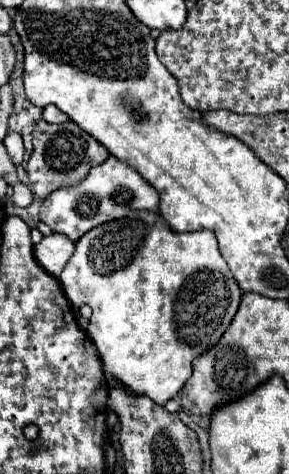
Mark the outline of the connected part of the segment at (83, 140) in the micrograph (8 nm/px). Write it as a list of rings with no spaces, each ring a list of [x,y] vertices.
[[[39,121],[33,129],[33,147],[35,149],[27,163],[27,173],[31,179],[33,195],[39,199],[45,199],[49,193],[53,193],[59,187],[75,185],[89,173],[89,169],[93,165],[99,165],[109,155],[109,151],[99,141],[89,137],[73,121],[61,123],[61,125],[51,125],[51,123]]]

